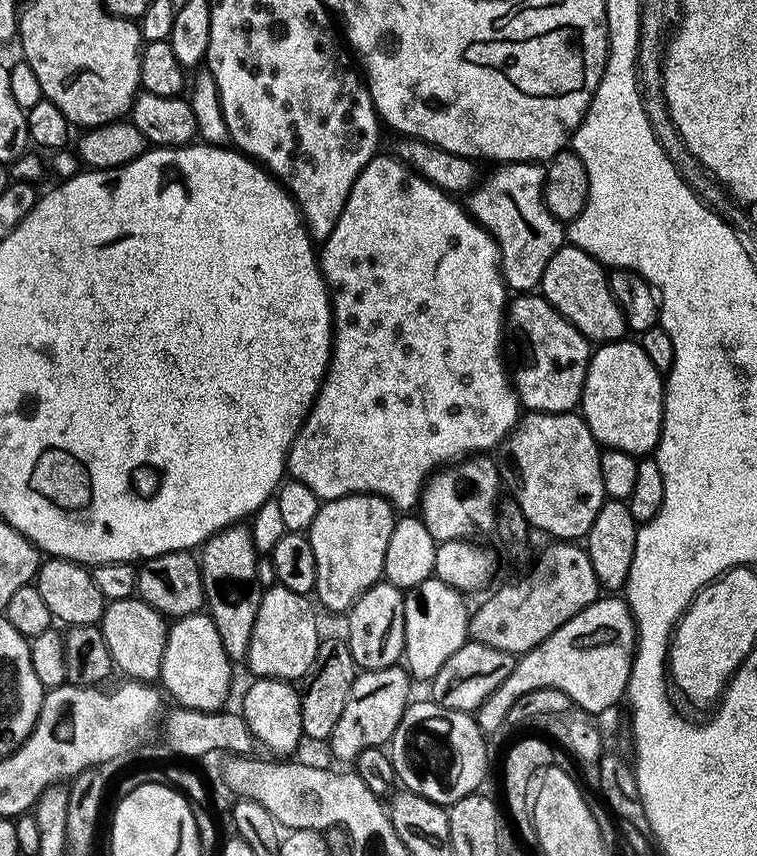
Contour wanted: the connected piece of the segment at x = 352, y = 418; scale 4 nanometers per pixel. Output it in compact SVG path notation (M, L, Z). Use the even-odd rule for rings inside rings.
M378 154L358 174L346 198L344 213L338 218L338 226L334 226L319 249L320 271L332 297L332 361L328 364L328 375L320 385L320 392L304 425L290 446L286 472L291 479L310 486L310 490L314 490L322 502L369 492L386 498L397 510L415 509L424 493L424 485L433 472L465 457L499 449L522 415L520 398L516 395L506 367L506 356L504 360L500 353L500 343L503 345L506 340L506 309L510 303L510 292L504 283L504 273L500 270L500 245L481 224L472 219L467 207L456 200L459 199L412 171L395 155Z

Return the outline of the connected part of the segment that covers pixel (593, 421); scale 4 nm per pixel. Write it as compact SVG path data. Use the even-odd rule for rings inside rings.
M625 338L601 343L588 361L584 393L579 407L584 421L594 434L596 443L604 448L617 448L629 452L637 458L655 453L664 417L664 382L665 377L656 369L654 362L646 358L646 350L642 350L642 346L635 339Z

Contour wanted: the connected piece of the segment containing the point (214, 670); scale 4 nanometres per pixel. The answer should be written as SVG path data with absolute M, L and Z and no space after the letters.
M181 616L171 621L166 654L162 654L159 683L168 696L170 694L176 699L179 707L193 708L199 712L221 711L227 705L224 703L232 688L232 668L234 662L226 654L222 638L218 638L218 626L214 626L211 616Z

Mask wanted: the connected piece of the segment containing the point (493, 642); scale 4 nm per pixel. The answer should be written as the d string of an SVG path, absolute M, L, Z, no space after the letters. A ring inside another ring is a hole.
M548 542L529 576L504 584L489 600L475 605L468 622L468 635L475 643L519 654L538 646L574 614L586 610L602 589L590 566L587 547L576 542Z

